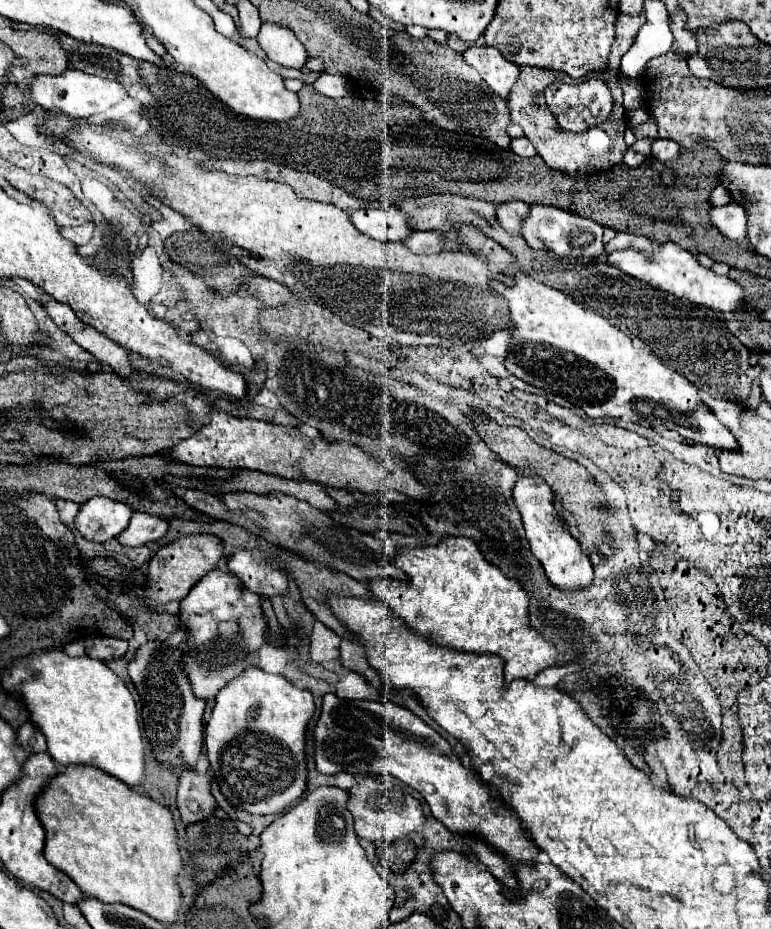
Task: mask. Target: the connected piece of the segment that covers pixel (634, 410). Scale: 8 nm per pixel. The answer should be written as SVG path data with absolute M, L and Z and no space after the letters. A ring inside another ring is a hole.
M463 225L457 229L457 235L473 253L485 255L491 269L501 275L499 281L491 283L491 289L503 295L509 305L513 329L511 353L505 363L515 377L565 397L589 417L625 417L639 425L663 425L701 445L727 451L739 449L731 431L719 423L707 403L701 401L699 389L683 375L669 369L651 351L639 347L603 315L587 311L567 299L565 293L531 279L515 265L507 249L487 239L479 229ZM507 267L521 273L505 273Z

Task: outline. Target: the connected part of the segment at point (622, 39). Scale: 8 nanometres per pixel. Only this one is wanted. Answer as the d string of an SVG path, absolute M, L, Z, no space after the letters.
M641 11L639 15L625 15L625 13L619 13L617 17L617 23L615 23L615 43L611 47L611 53L609 53L609 61L607 61L607 67L617 71L619 69L619 59L623 57L623 53L629 51L629 47L633 45L633 37L637 35L639 27L645 23L645 11Z

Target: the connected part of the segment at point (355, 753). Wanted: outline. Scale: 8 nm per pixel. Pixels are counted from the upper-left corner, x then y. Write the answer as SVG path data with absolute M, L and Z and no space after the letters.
M327 693L323 697L323 709L321 717L315 723L313 729L315 737L315 767L319 773L335 775L335 773L353 773L353 775L371 775L371 773L389 773L403 783L417 789L423 799L429 803L431 813L435 819L439 819L447 829L455 833L473 833L485 839L491 847L497 847L505 855L509 855L511 861L529 863L531 859L537 859L539 849L529 839L529 833L523 829L521 819L511 807L505 807L499 803L499 799L491 797L491 791L487 785L481 783L477 773L473 769L465 769L455 755L451 745L425 721L421 721L415 713L409 709L395 705L395 703L379 703L379 701L345 701L339 699L333 693Z

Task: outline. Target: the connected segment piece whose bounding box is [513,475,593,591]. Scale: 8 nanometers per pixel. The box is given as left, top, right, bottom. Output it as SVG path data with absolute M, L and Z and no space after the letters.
M519 475L519 481L515 483L513 489L513 499L517 509L521 511L531 553L541 561L551 585L561 591L587 589L593 579L593 565L589 557L581 551L577 539L573 539L571 533L567 531L567 523L559 519L559 511L555 511L551 499L551 489L541 479L529 479L525 475Z

